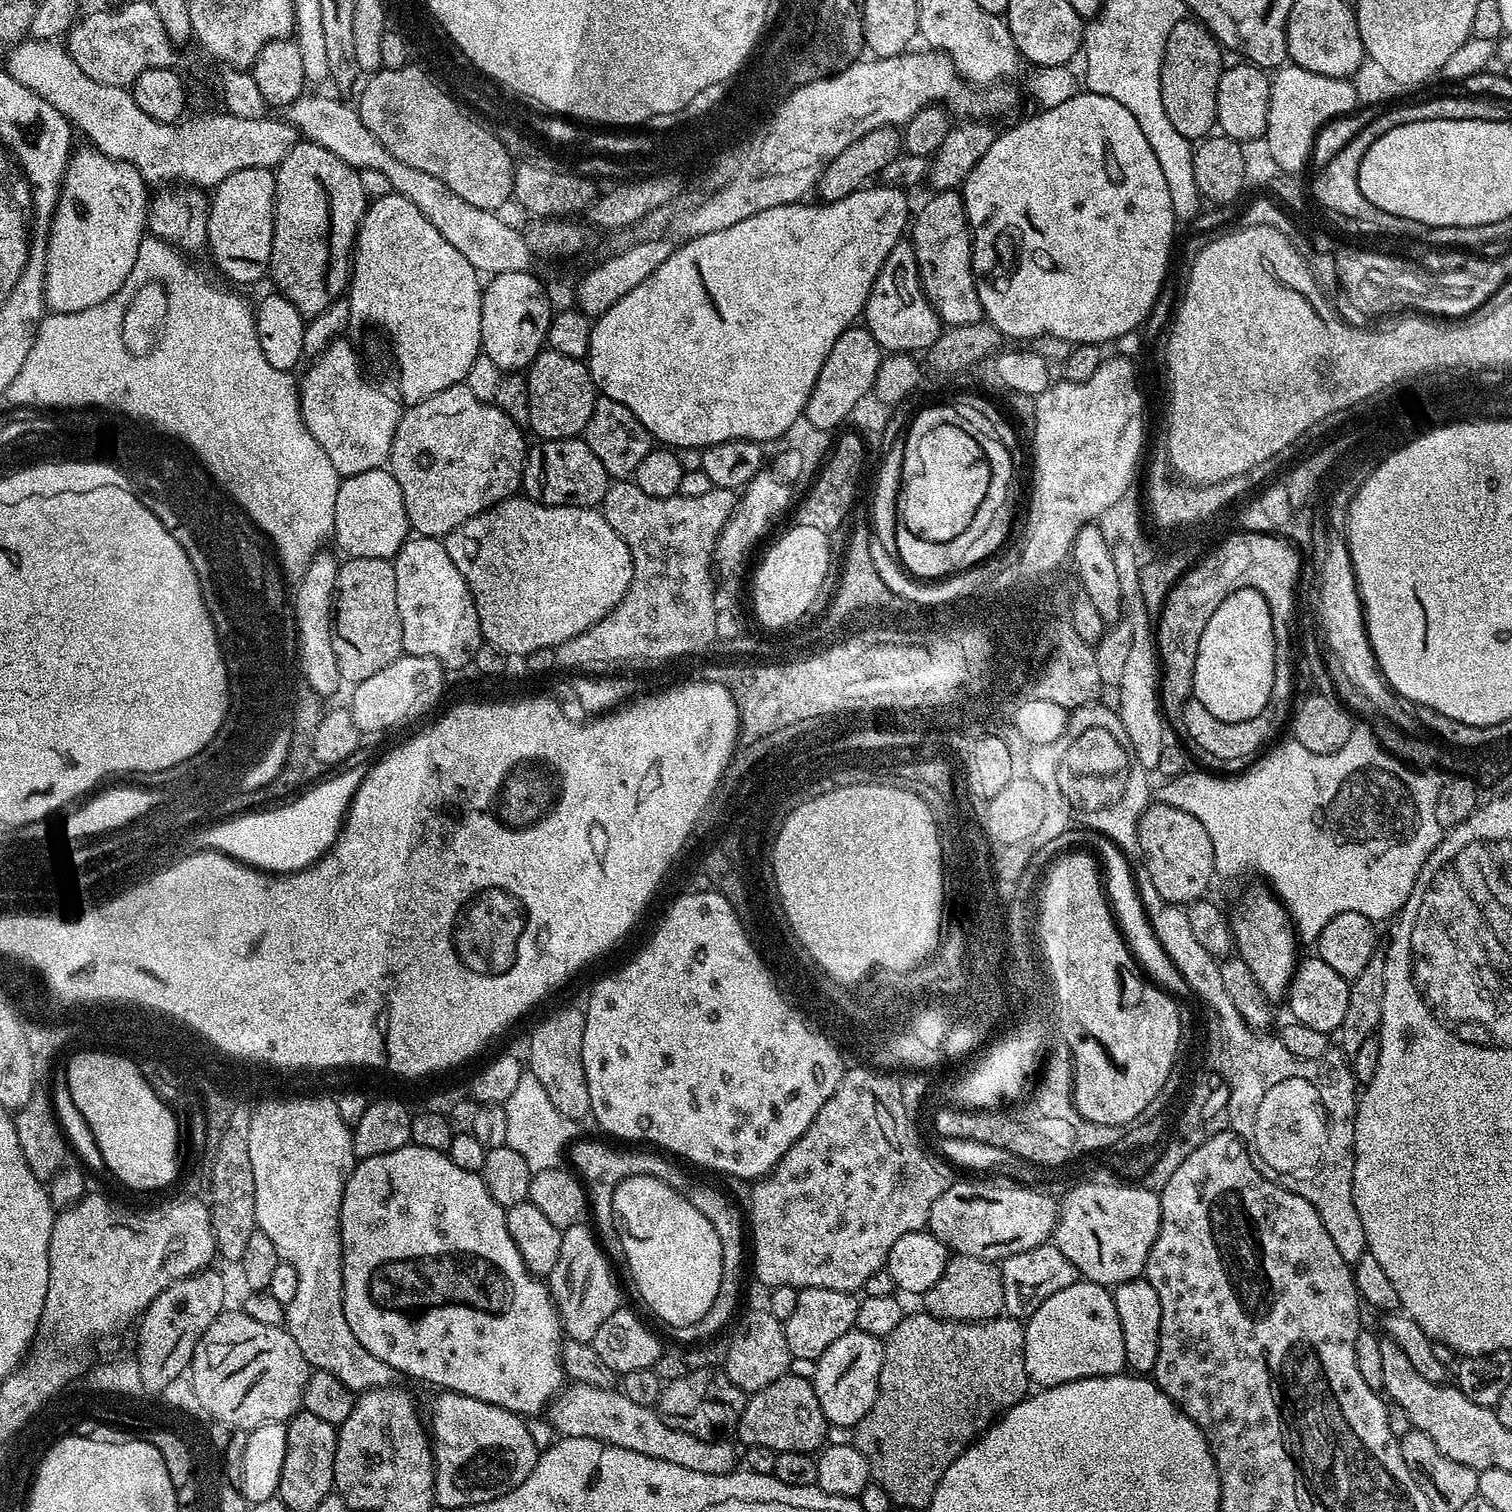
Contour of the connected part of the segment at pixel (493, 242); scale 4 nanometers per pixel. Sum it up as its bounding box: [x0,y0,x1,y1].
[286,94,534,277]

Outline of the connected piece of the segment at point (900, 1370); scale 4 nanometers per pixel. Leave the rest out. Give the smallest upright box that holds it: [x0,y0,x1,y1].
[854,1310,1030,1510]

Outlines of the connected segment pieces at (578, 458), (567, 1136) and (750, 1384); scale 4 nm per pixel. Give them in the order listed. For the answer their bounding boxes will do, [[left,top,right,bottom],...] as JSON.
[[522,438,609,508],[503,1074,578,1173],[722,1310,793,1394]]

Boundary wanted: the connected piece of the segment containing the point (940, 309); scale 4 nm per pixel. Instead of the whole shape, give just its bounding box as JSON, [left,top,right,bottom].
[910,191,984,326]

